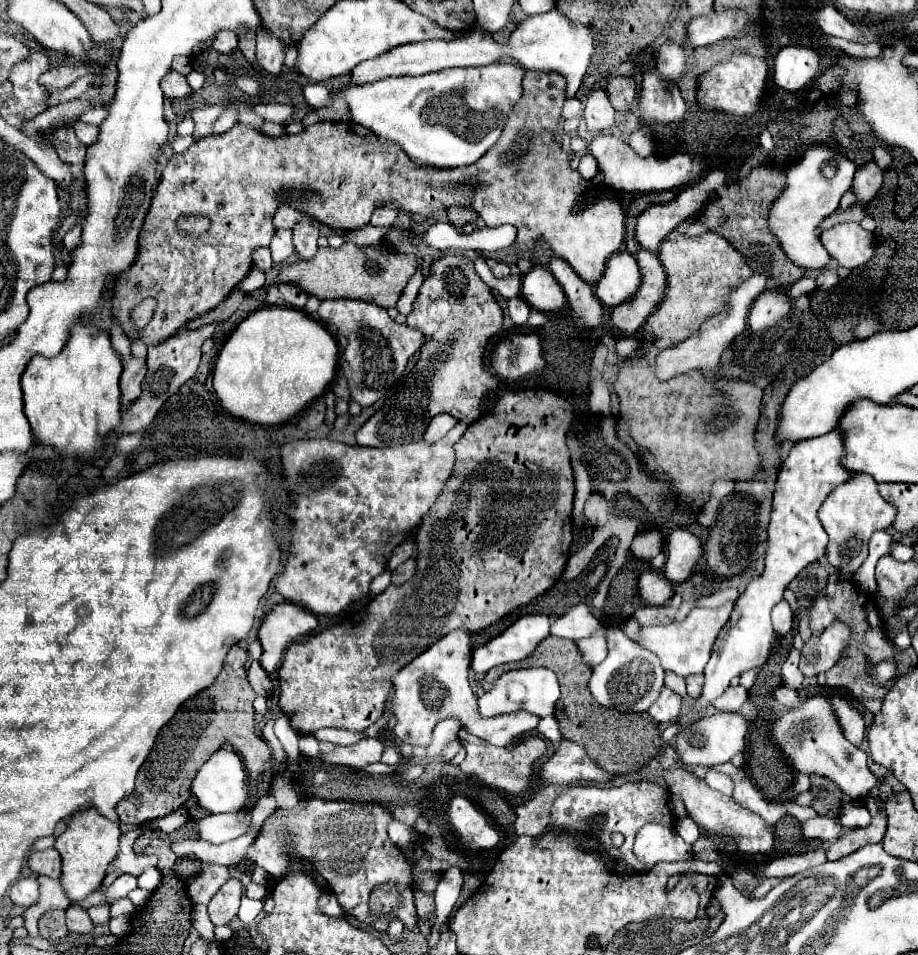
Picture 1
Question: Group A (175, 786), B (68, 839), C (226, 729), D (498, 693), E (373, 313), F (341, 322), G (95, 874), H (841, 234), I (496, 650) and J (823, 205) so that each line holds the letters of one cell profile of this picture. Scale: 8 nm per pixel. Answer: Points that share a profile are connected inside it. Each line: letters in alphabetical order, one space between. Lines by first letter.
A C
B G
D
E F
H
I
J

